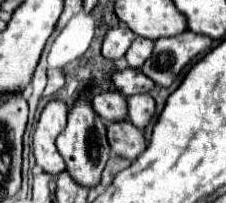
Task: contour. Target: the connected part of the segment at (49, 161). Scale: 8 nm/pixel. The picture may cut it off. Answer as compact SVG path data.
M50 100L40 114L36 132L34 132L34 158L36 164L48 174L60 174L64 160L56 148L56 138L66 126L68 106L62 100Z

